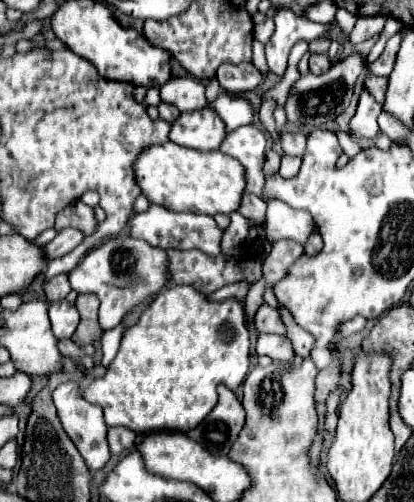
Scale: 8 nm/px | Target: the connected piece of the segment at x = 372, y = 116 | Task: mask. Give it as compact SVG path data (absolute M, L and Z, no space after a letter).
M364 90L358 102L358 110L354 114L354 118L350 120L350 128L354 134L364 136L364 138L374 138L380 128L378 128L378 114L382 112L382 106Z

